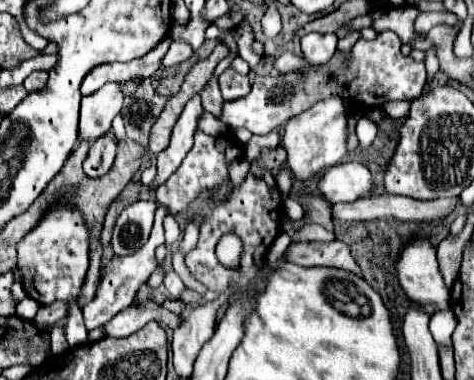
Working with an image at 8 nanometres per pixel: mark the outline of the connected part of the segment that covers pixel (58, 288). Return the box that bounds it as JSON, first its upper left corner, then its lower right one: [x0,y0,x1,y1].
[17,191,91,347]

